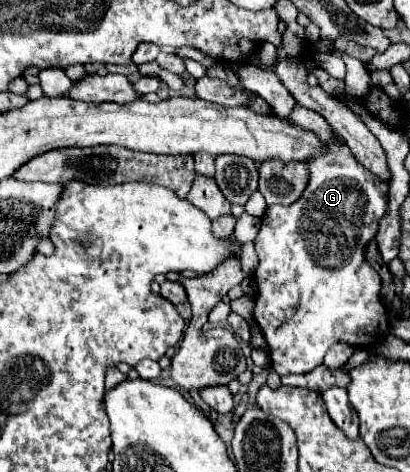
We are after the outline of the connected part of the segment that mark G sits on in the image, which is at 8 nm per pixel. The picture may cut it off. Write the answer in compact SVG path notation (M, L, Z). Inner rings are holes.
M297 105L289 115L289 121L319 133L329 151L307 161L311 179L299 201L289 207L267 207L265 215L261 217L259 235L255 239L259 265L253 275L257 283L253 317L263 331L267 345L271 347L273 369L279 375L307 373L315 369L323 363L323 357L333 343L343 341L355 347L373 345L381 343L387 337L387 331L390 331L388 310L380 294L381 277L365 261L365 247L375 237L379 221L387 209L389 187L383 185L375 175L367 173L367 169L355 161L351 149L347 149L347 145L335 137L319 113Z

